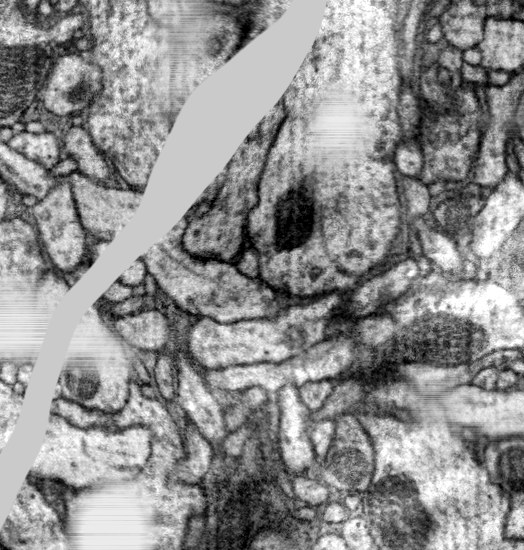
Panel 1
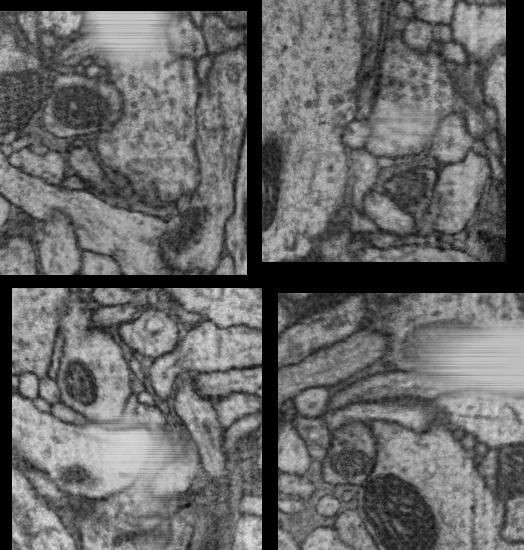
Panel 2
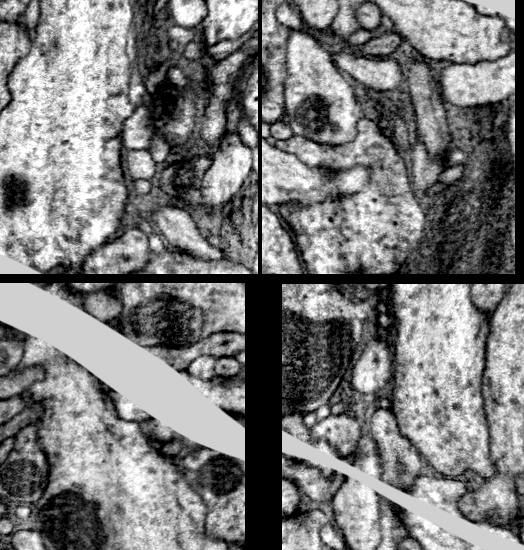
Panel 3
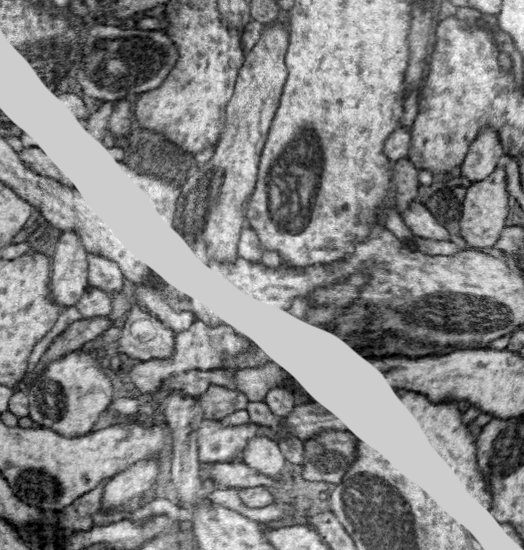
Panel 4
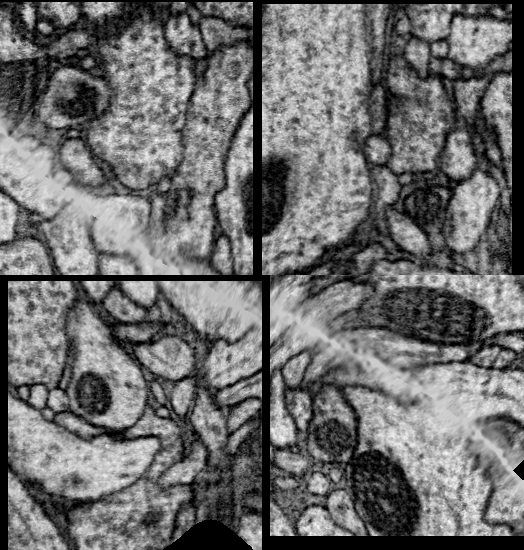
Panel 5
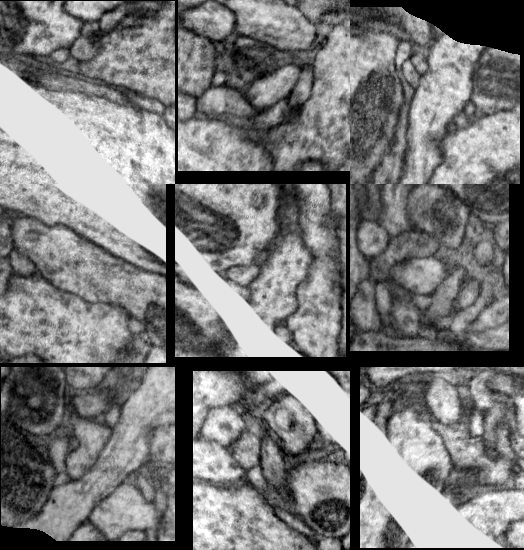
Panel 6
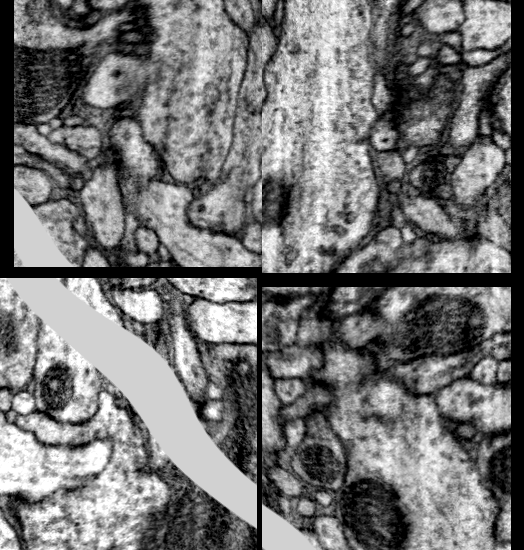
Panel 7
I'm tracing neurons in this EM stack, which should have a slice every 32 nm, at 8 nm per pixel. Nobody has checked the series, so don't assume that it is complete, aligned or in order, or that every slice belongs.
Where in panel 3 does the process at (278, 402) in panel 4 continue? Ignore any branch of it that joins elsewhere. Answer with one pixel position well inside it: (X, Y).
(4, 411)

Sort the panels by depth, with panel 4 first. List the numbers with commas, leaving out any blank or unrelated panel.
4, 6, 2, 5, 1, 7, 3

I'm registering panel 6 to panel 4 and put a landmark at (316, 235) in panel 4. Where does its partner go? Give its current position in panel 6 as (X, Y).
(244, 213)

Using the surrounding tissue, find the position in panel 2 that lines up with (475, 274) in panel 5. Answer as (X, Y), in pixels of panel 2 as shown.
(465, 251)

